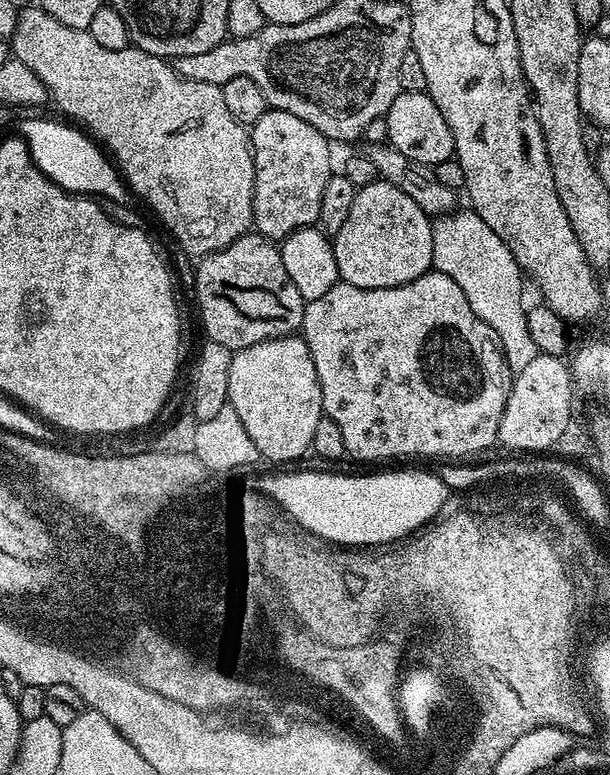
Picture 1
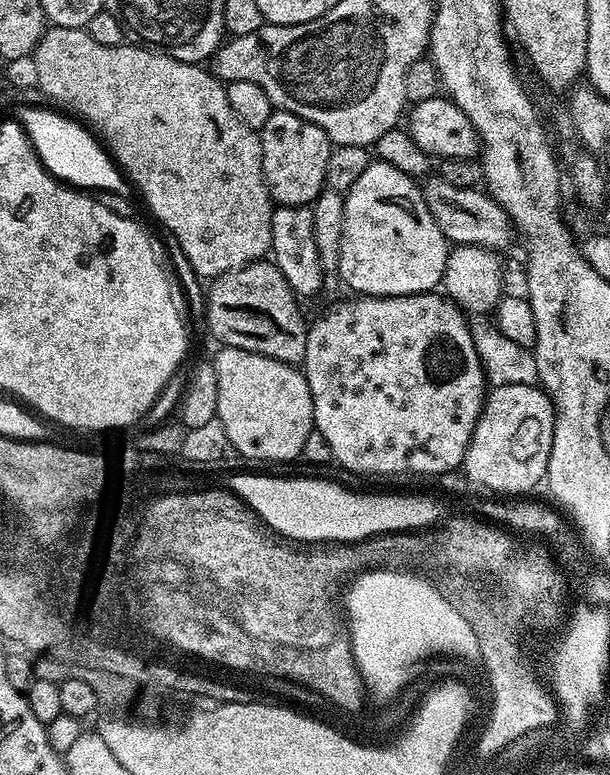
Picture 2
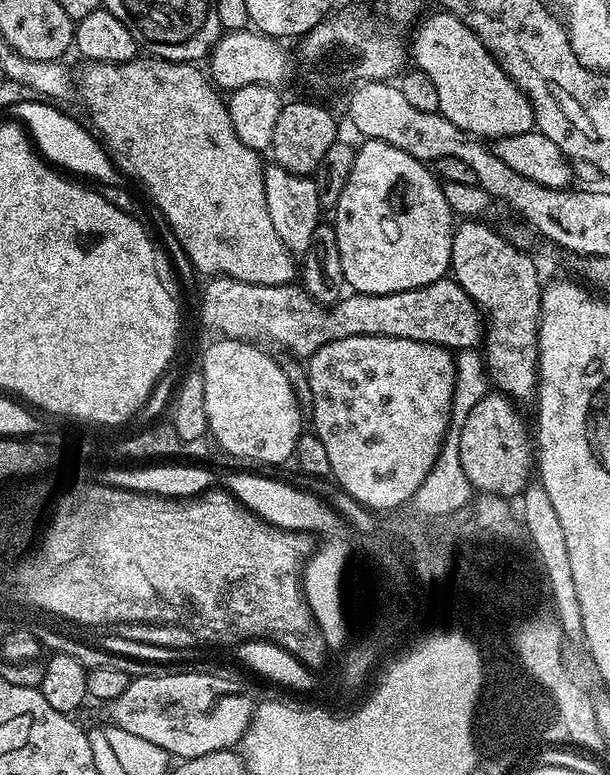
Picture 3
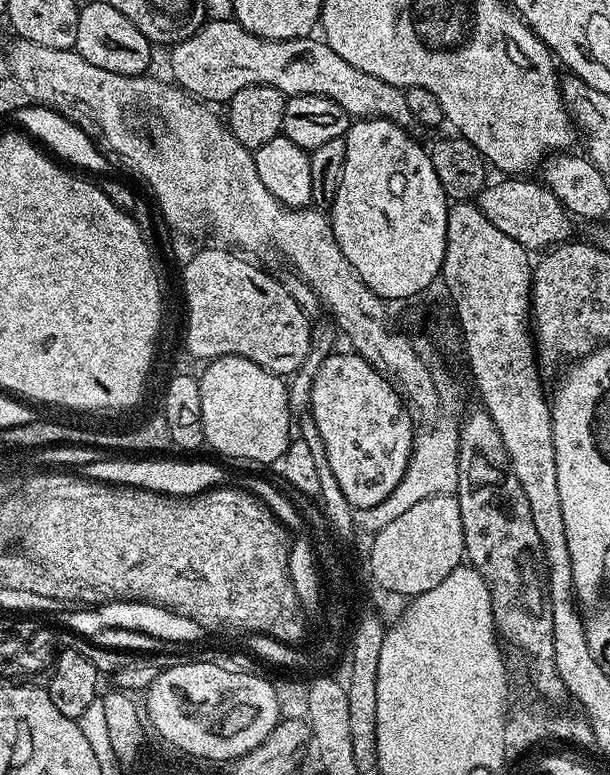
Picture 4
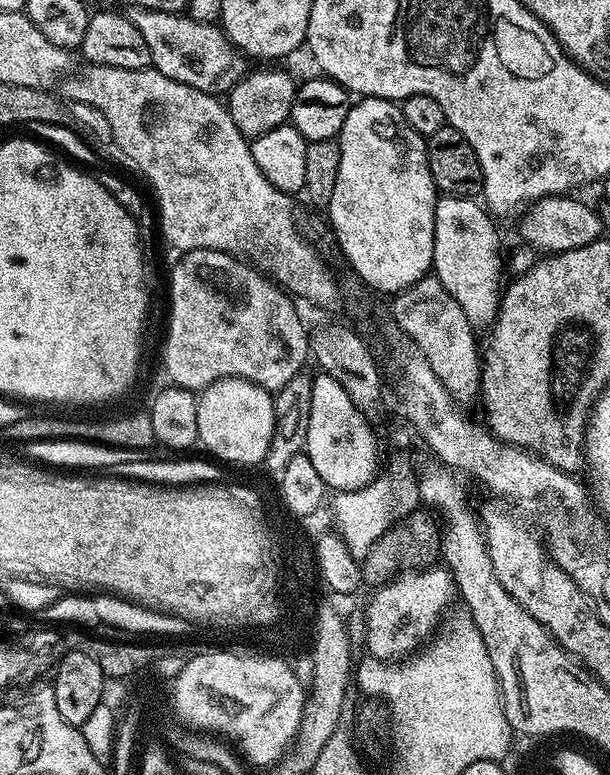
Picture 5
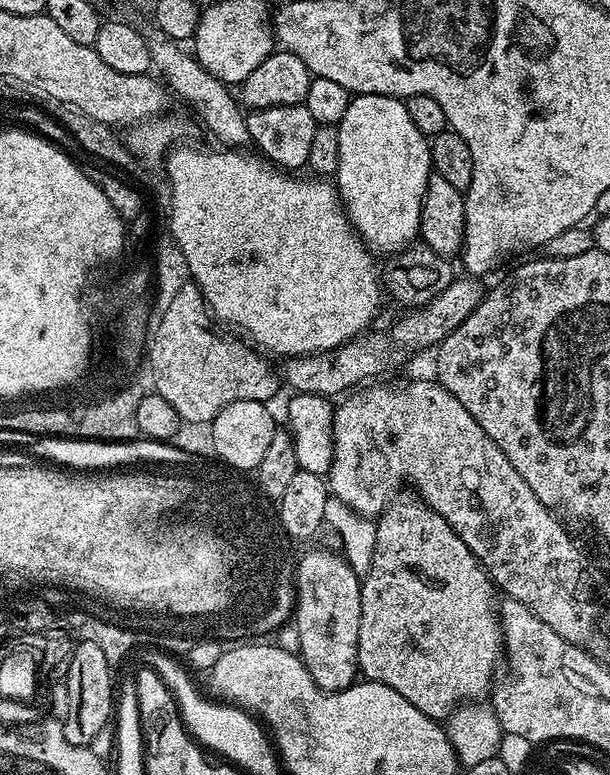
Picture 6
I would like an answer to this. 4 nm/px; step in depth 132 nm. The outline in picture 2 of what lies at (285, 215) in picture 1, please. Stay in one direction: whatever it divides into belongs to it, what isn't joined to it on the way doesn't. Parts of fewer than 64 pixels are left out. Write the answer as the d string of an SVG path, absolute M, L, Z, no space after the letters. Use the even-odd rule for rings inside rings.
M273 111L264 128L259 129L262 146L264 180L268 183L268 194L277 205L286 208L302 208L324 191L326 185L326 162L334 147L328 135L316 124L298 118L289 112Z

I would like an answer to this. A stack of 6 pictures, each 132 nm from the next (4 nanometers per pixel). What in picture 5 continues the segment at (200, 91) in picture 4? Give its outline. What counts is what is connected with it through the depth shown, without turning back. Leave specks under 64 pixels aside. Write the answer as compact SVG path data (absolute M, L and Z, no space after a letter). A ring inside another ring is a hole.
M132 2L128 9L123 9L122 15L130 22L134 22L138 34L142 34L146 46L150 46L151 67L157 68L162 74L166 74L166 78L174 78L174 82L182 82L194 90L212 92L217 90L216 88L231 89L232 85L245 75L245 57L236 52L216 24L203 24L197 20L191 20L186 14L159 12L153 8L143 8L138 2Z

